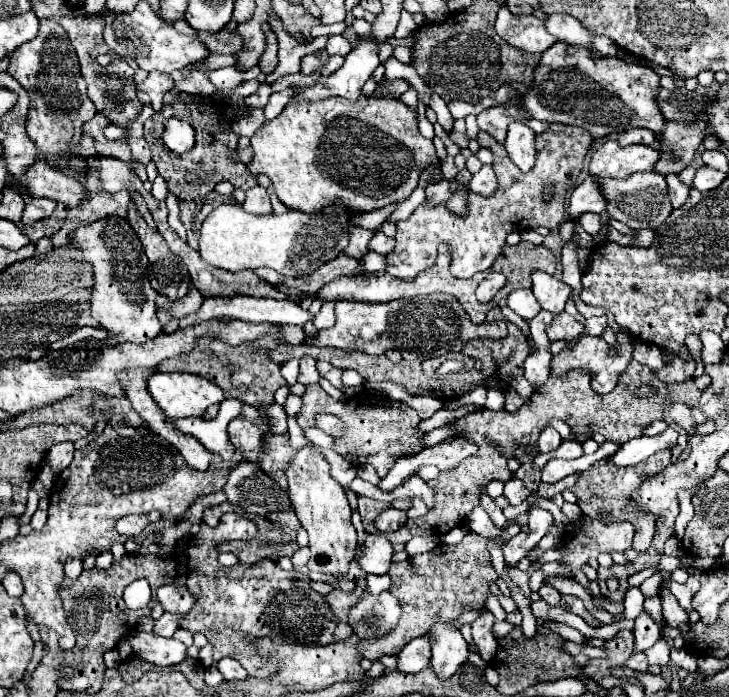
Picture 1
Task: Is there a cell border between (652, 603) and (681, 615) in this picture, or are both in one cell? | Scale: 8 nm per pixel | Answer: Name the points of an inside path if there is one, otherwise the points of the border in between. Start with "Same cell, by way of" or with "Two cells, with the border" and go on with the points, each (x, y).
Two cells, with the border (660, 595), (660, 599), (662, 602), (662, 615), (664, 615), (664, 621), (666, 623)

